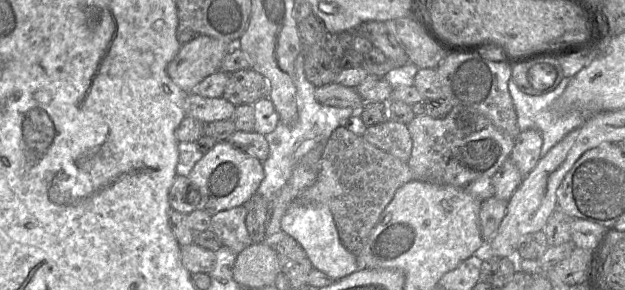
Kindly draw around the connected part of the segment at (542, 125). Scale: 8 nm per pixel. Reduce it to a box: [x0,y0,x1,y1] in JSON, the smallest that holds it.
[508,78,588,157]

